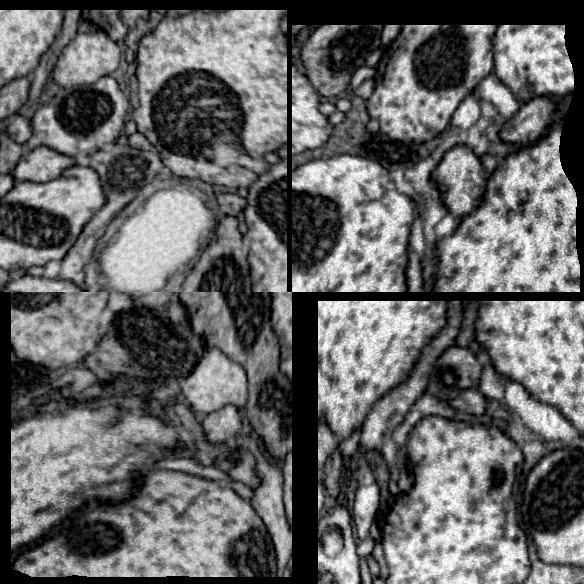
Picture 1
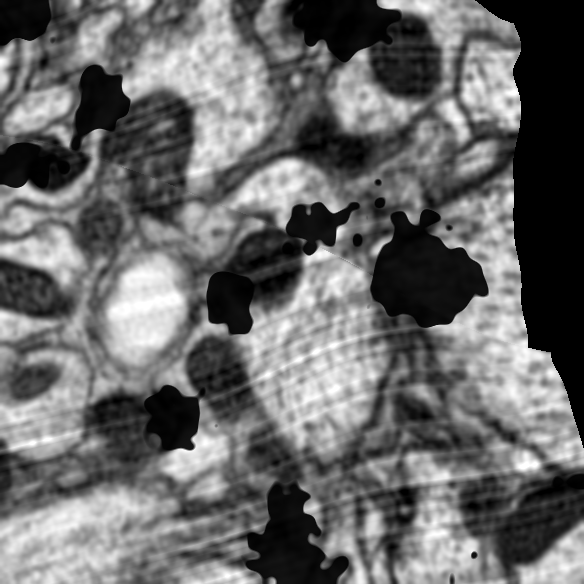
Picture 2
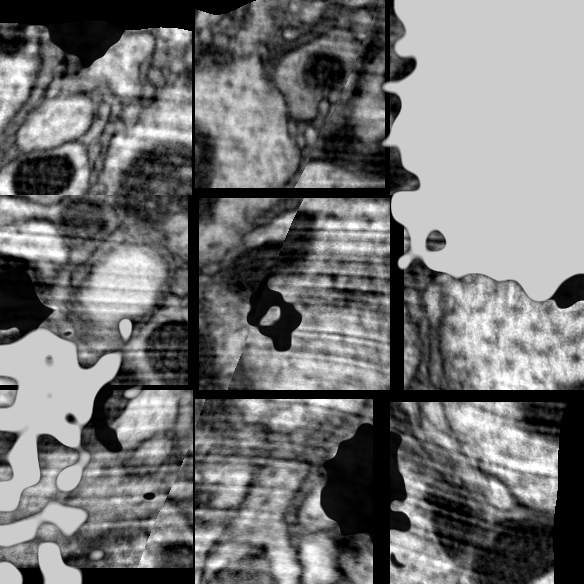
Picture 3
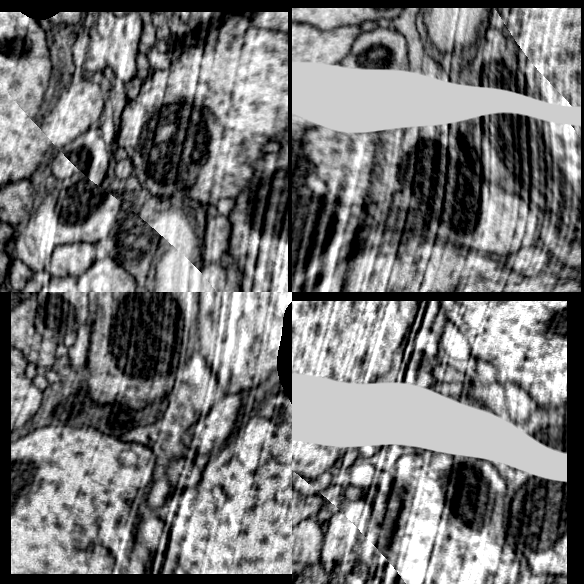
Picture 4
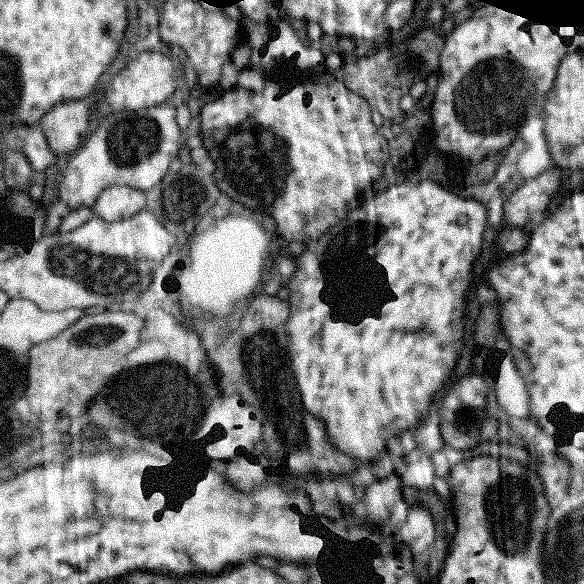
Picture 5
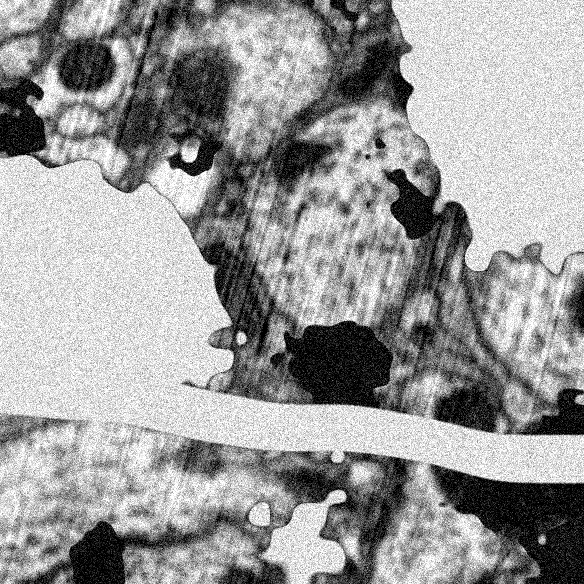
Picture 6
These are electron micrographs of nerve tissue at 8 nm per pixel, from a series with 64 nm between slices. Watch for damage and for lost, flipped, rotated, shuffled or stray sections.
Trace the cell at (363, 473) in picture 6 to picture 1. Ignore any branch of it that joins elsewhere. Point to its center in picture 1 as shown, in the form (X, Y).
(367, 502)

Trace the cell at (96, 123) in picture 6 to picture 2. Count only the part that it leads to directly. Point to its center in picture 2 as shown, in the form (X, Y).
(20, 220)

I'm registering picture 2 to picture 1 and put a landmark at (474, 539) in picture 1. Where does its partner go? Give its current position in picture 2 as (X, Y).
(460, 567)

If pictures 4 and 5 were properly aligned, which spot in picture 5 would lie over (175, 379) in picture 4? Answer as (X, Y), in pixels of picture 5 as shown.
(510, 139)

